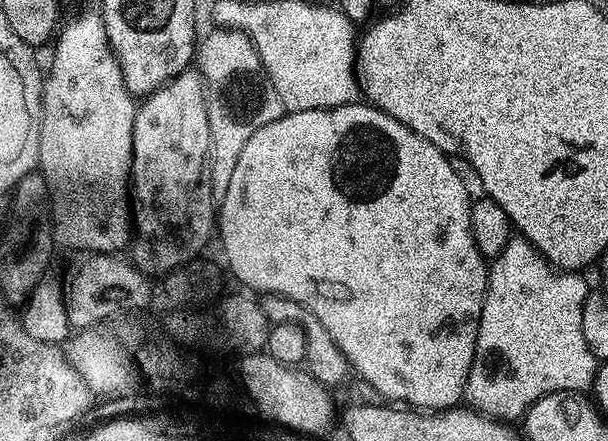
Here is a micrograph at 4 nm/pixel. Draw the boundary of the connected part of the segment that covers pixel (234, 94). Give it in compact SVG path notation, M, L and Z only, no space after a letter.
M214 28L198 44L197 65L208 91L208 121L212 133L212 193L219 203L225 199L232 171L253 133L286 114L282 98L267 77L266 67L254 43L244 31Z

